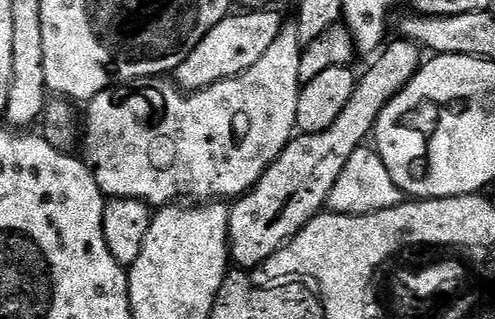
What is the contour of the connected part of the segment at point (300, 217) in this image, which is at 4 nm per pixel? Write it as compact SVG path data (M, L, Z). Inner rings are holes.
M396 38L390 44L373 59L377 60L365 70L364 76L362 72L357 79L354 94L350 94L350 102L346 102L342 114L334 118L334 126L321 132L293 135L282 154L278 154L276 161L264 171L256 187L245 192L229 207L228 254L237 269L259 269L283 244L325 211L330 190L334 190L342 170L346 170L352 160L354 150L365 147L367 140L364 139L373 135L380 111L420 69L420 45L403 38Z

